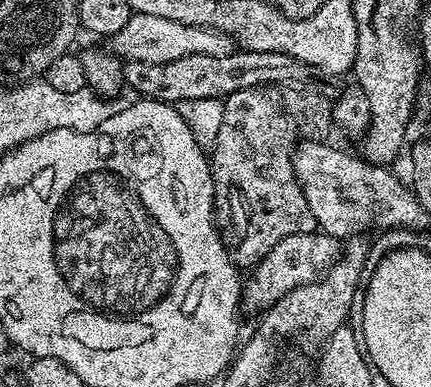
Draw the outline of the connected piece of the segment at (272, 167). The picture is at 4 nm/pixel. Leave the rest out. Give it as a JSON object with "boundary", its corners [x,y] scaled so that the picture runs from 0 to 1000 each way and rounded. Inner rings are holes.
{"boundary":[[[568,230],[527,248],[517,258],[517,300],[513,302],[513,333],[503,333],[503,364],[485,382],[485,419],[513,426],[517,437],[508,442],[522,442],[513,447],[513,457],[536,463],[559,488],[573,488],[587,504],[601,499],[601,504],[624,509],[624,525],[619,525],[624,556],[615,561],[610,628],[601,643],[592,638],[582,643],[582,672],[592,680],[615,664],[657,615],[675,605],[717,605],[733,594],[731,563],[717,540],[717,519],[708,519],[708,499],[698,499],[698,478],[680,437],[680,393],[689,377],[689,341],[659,297],[654,276],[631,248],[626,256],[619,245],[626,243],[610,230]]]}

